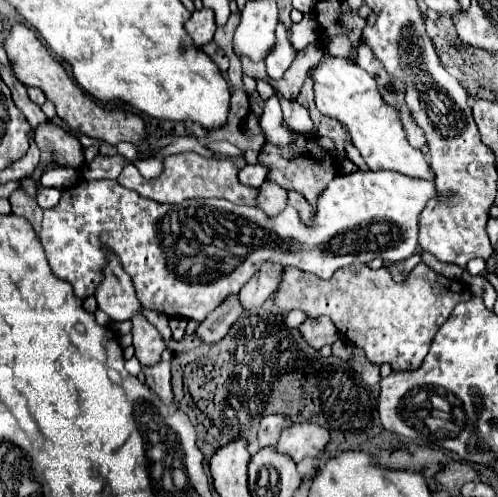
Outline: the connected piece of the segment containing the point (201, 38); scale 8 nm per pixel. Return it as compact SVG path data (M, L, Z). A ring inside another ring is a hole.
M200 9L200 11L194 11L192 17L184 23L184 29L186 33L192 37L192 41L202 47L204 43L212 41L214 37L214 31L216 31L216 19L214 19L214 13L210 9Z

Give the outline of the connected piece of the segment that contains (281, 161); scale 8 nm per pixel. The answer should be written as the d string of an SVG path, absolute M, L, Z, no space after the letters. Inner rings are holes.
M292 131L292 141L284 147L274 145L274 143L264 143L260 155L258 155L258 163L262 163L268 169L268 181L280 185L286 191L300 191L306 201L312 205L312 209L316 209L320 191L326 189L328 181L332 181L338 175L338 165L336 159L318 145L318 137L310 135L310 133L296 133Z

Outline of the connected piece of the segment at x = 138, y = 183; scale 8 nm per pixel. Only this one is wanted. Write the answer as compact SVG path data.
M194 151L170 155L164 159L164 173L156 179L144 179L134 165L126 165L118 177L126 189L136 191L138 195L152 199L156 203L182 203L190 197L224 197L236 205L254 205L258 189L246 187L238 181L238 169L232 159L208 159Z

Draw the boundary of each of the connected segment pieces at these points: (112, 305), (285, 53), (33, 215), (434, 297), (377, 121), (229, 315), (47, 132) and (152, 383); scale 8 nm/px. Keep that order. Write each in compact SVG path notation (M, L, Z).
M108 251L104 265L104 279L94 291L98 309L110 315L112 321L126 321L136 311L140 311L140 301L136 299L136 291L132 287L130 275L122 269L120 259Z
M279 22L276 27L276 49L266 57L268 75L278 81L286 73L286 69L292 65L294 59L296 59L296 51L286 39L286 29L283 23Z
M18 187L12 195L10 195L10 205L12 205L12 213L26 217L36 231L40 231L40 221L42 221L42 209L38 207L36 199L30 197L22 187Z
M418 263L404 283L392 281L386 267L370 269L368 265L348 265L340 267L330 279L286 267L284 283L280 283L274 295L274 303L282 313L302 309L308 317L328 315L346 341L362 347L370 361L378 365L390 363L394 371L418 369L440 325L460 301L468 299L472 299L472 293L462 281L446 279L424 263Z
M334 57L328 59L322 67L314 69L312 79L316 83L314 93L318 111L328 117L340 119L350 129L354 147L362 153L364 161L372 171L390 169L408 177L434 179L434 171L422 151L414 149L408 143L406 131L400 121L400 111L396 111L382 99L376 81L368 73L364 73L362 67L352 65L342 57Z
M228 295L218 307L216 311L212 311L198 327L198 337L206 343L216 343L220 341L228 329L232 327L232 323L240 317L242 313L242 305L240 305L240 299L238 295Z
M52 121L34 129L34 141L42 153L52 155L56 165L80 169L86 163L80 141L70 131L64 131Z
M158 361L152 367L142 367L146 375L146 385L164 399L164 403L172 403L172 387L170 387L170 363L168 361Z

